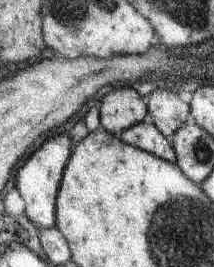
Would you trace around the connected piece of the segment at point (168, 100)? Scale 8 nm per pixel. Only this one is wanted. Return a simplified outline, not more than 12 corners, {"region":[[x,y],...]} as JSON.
{"region":[[168,89],[148,99],[148,120],[169,140],[190,106]]}

